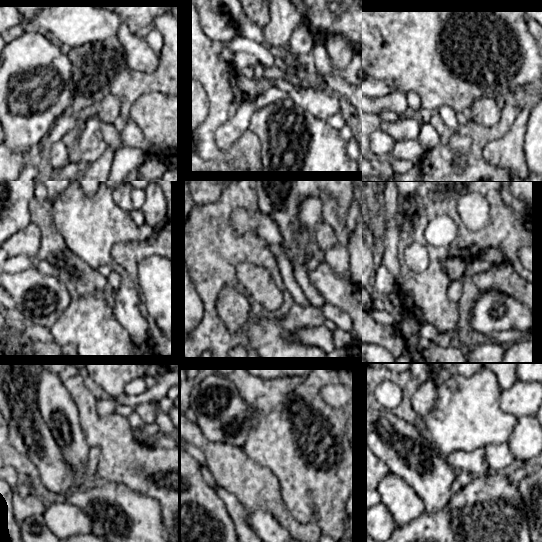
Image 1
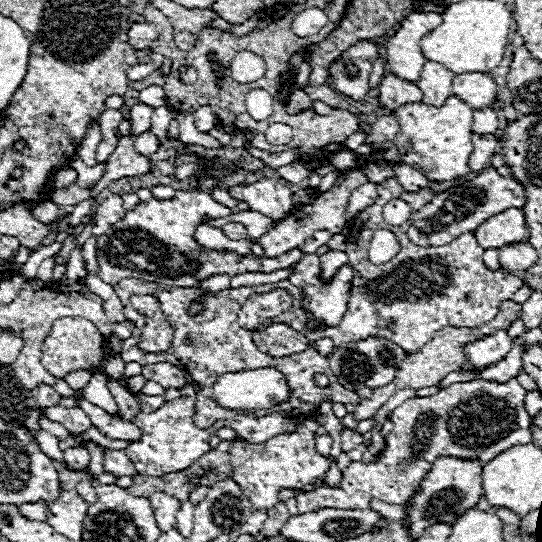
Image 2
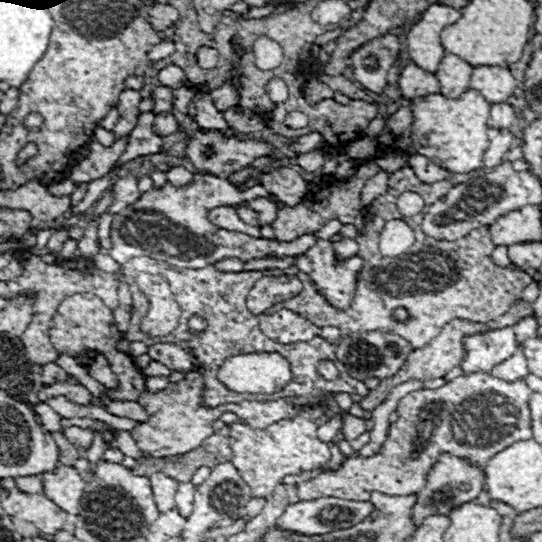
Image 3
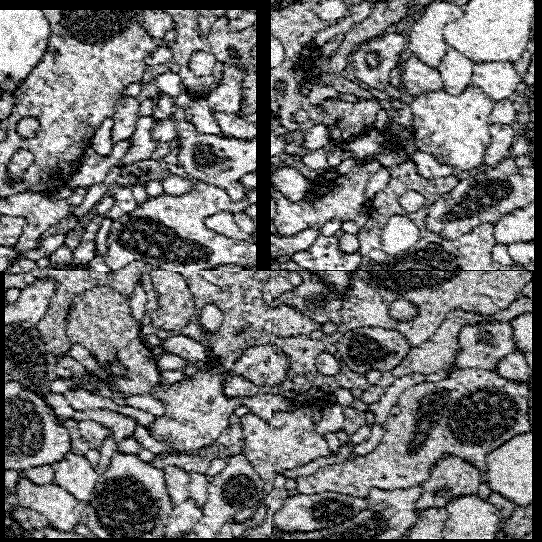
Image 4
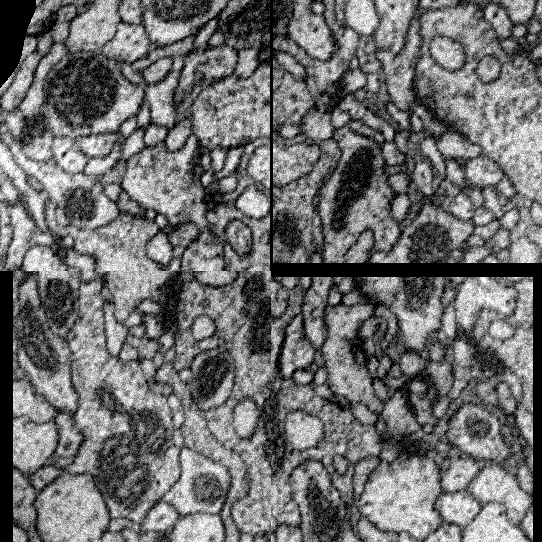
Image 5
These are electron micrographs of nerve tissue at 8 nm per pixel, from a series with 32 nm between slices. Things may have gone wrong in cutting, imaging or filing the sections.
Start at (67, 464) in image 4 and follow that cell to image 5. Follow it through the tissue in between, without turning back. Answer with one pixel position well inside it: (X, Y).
(131, 44)

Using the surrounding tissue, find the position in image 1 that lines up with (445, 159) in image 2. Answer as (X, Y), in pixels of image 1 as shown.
(453, 427)

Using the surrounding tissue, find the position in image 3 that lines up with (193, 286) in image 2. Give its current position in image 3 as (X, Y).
(203, 268)

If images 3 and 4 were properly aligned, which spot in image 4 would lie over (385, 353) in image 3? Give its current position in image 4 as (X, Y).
(385, 348)

